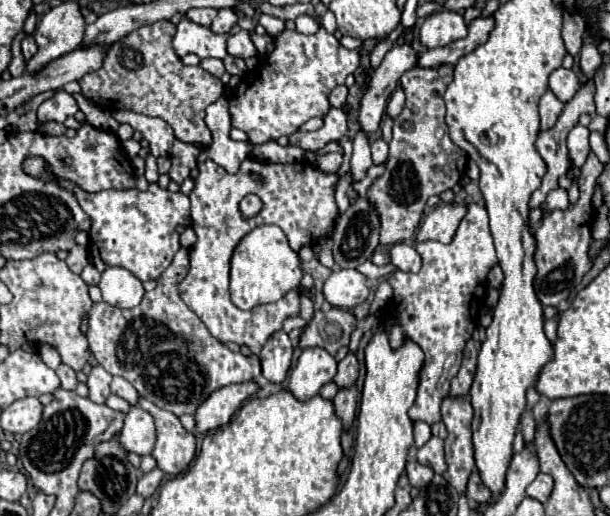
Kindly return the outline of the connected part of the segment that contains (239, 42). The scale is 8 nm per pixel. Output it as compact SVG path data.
M241 30L239 34L231 36L231 38L227 40L227 52L229 52L231 56L237 56L237 58L243 58L243 60L255 56L255 54L257 54L257 48L255 48L255 44L251 42L251 32L249 32L249 30Z

